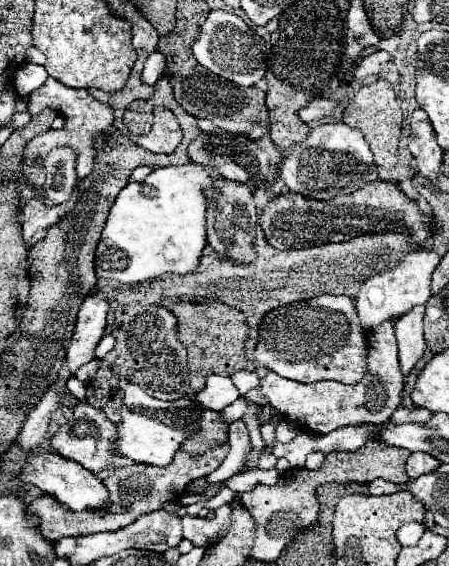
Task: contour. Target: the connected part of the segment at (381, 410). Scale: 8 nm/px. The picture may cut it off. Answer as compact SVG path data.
M394 322L380 324L380 328L368 332L368 376L360 384L348 386L332 380L300 384L282 378L276 372L268 372L260 382L260 392L268 398L268 404L278 410L284 420L294 422L300 430L308 432L332 432L344 424L384 424L400 406L402 390L404 376L398 368Z

